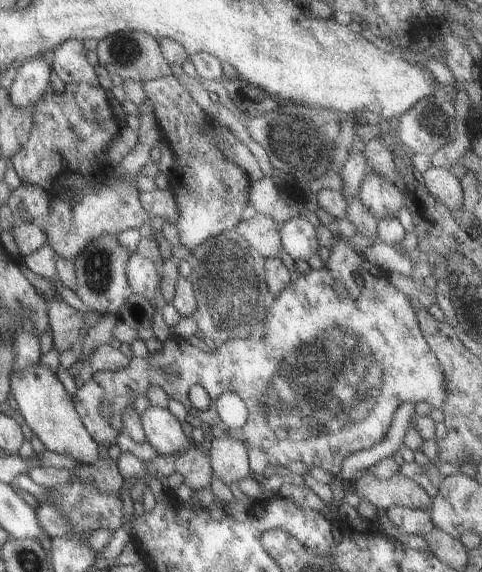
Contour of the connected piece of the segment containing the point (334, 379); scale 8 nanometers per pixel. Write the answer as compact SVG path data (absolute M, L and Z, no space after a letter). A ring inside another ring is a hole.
M335 232L333 240L327 264L322 264L320 269L309 269L304 275L295 274L273 298L260 326L250 337L223 341L208 353L180 337L169 336L161 343L160 350L144 358L130 357L124 369L93 372L86 383L77 385L71 397L72 405L88 435L105 449L115 445L122 429L120 413L126 407L134 409L133 396L144 396L152 385L152 373L162 371L168 365L176 367L176 377L172 383L160 389L169 399L181 403L196 421L209 426L217 424L214 401L224 392L235 393L246 405L247 420L239 428L226 429L226 435L242 440L250 448L260 449L279 467L300 461L308 467L328 471L333 476L339 475L340 463L347 455L370 449L384 437L400 404L424 401L430 408L440 409L446 399L444 373L440 372L438 361L420 335L410 299L389 283L387 274L379 266L356 254L347 238ZM334 281L344 285L344 294L333 291ZM194 385L200 385L210 399L205 411L192 408L188 402L188 389ZM102 403L106 407L108 419L98 415Z

